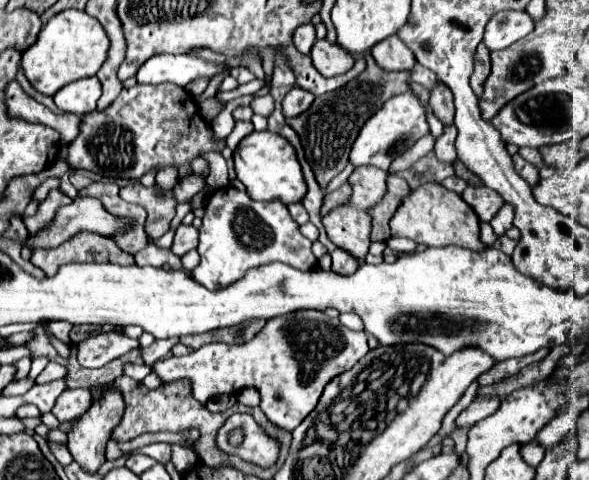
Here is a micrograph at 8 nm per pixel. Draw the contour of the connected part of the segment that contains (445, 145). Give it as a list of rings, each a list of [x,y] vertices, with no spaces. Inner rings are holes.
[[[446,127],[442,137],[436,139],[436,145],[434,145],[434,153],[440,161],[444,163],[454,163],[458,157],[456,157],[456,149],[454,149],[454,139],[456,139],[456,127]]]

